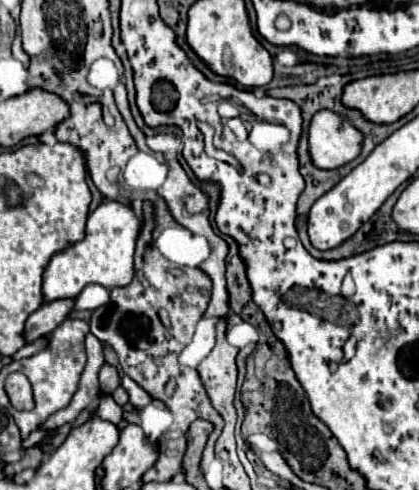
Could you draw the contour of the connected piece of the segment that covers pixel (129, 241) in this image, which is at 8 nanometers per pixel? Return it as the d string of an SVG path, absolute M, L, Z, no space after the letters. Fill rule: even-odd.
M103 201L89 215L83 241L77 241L51 257L43 273L43 285L41 285L43 303L51 303L57 299L77 299L79 293L91 283L103 285L105 289L129 285L135 275L133 253L139 229L141 229L141 219L133 213L129 205L117 201Z

